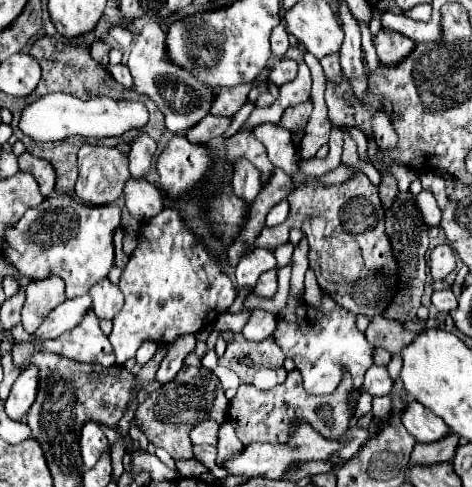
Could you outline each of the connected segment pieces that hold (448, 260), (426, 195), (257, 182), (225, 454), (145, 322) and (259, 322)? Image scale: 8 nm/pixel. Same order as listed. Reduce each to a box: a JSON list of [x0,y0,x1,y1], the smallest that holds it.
[[431,245,455,279],[415,189,441,227],[233,157,263,203],[217,421,244,467],[109,207,237,365],[243,309,275,341]]

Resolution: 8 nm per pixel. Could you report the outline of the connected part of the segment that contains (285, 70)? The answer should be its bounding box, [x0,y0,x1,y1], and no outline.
[269,59,297,85]

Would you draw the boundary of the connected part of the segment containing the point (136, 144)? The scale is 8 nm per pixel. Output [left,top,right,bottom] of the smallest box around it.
[129,133,157,177]

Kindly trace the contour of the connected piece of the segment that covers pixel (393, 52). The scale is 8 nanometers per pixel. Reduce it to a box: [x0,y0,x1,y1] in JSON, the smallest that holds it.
[375,29,415,67]

